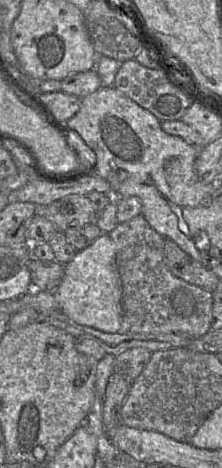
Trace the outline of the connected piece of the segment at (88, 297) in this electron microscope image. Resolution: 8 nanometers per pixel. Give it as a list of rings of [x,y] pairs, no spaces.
[[[102,233],[88,247],[77,251],[75,257],[64,265],[64,277],[53,291],[59,310],[76,323],[106,333],[118,333],[122,326],[122,283],[116,264],[115,243],[108,233]]]

